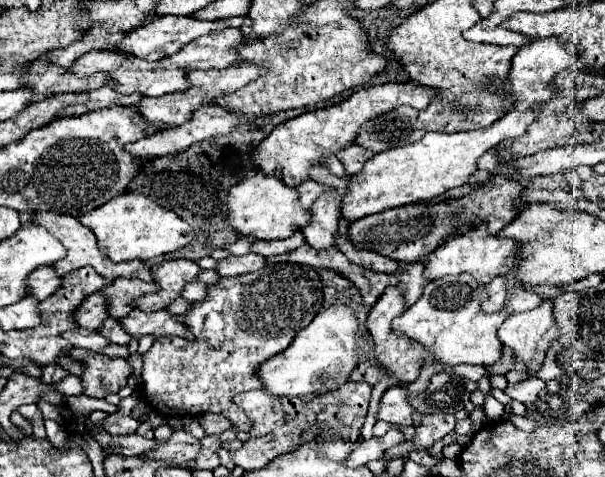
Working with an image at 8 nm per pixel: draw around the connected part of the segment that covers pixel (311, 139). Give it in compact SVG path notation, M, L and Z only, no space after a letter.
M382 84L382 86L370 86L370 88L362 88L362 90L356 90L350 98L342 100L340 104L332 104L328 108L320 108L320 110L312 110L312 112L304 112L292 120L286 120L284 124L276 126L254 150L252 150L252 162L264 172L264 174L270 174L274 176L274 172L278 174L278 178L286 184L286 186L298 186L298 182L306 180L308 178L308 170L312 164L318 164L322 156L328 156L328 154L336 154L340 152L342 148L350 146L354 142L354 136L358 134L358 128L370 120L370 118L376 118L380 116L382 112L388 112L388 110L394 110L396 106L402 106L402 104L410 104L418 110L424 110L428 106L428 102L432 100L434 96L434 88L424 88L424 86L418 86L418 84Z

